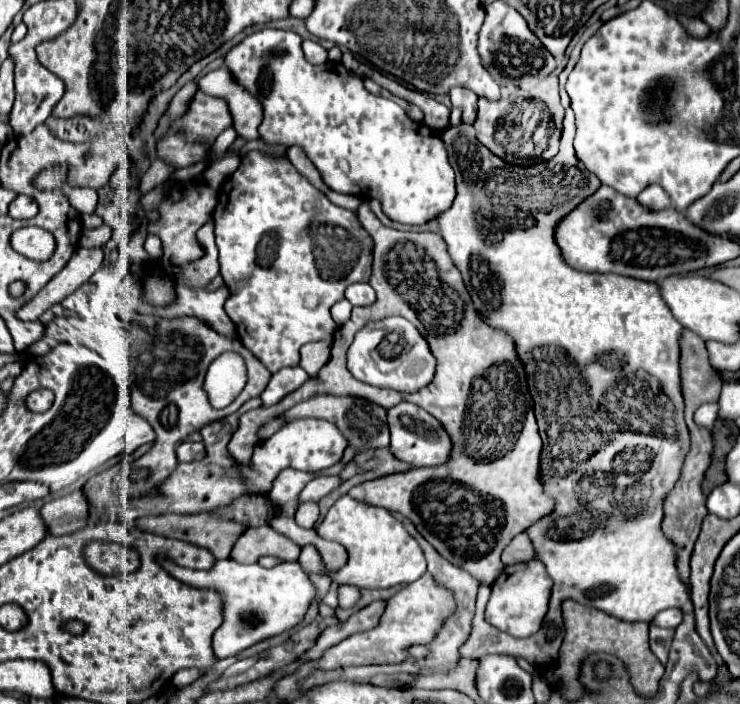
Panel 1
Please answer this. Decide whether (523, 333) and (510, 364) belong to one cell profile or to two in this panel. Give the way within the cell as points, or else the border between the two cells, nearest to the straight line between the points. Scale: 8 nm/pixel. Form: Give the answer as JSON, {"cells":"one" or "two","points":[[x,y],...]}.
{"cells":"two","points":[[475,308],[488,325],[506,330],[515,341],[518,357],[525,367],[535,413]]}

